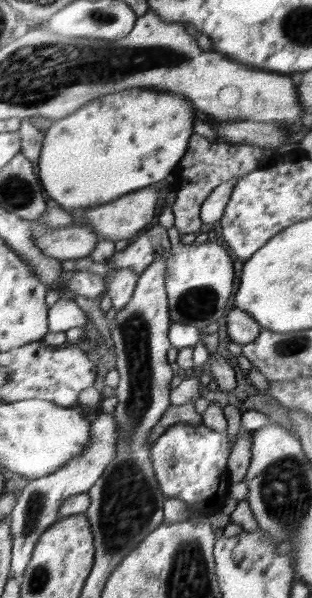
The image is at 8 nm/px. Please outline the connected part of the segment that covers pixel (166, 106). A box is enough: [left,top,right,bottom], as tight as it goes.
[39,88,194,208]

